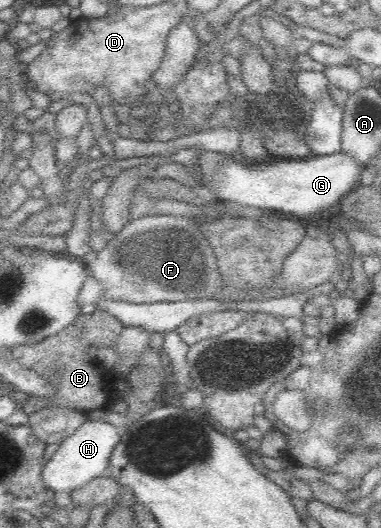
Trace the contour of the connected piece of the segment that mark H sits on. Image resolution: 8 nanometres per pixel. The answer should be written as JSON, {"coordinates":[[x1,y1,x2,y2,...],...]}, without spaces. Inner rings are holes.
{"coordinates":[[87,420,70,437,59,443,51,459,44,465,42,482,52,492,71,492,95,477,105,475,110,464,110,455,117,441,117,429,102,420]]}

